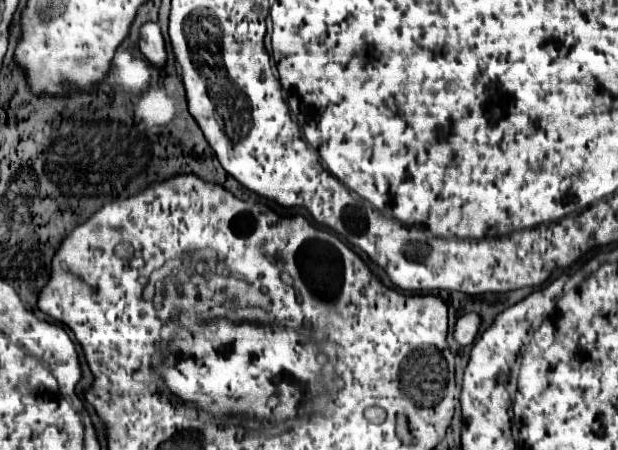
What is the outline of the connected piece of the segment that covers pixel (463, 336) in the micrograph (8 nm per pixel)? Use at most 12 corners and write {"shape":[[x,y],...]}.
{"shape":[[465,313],[457,319],[453,337],[459,345],[471,345],[481,317]]}

